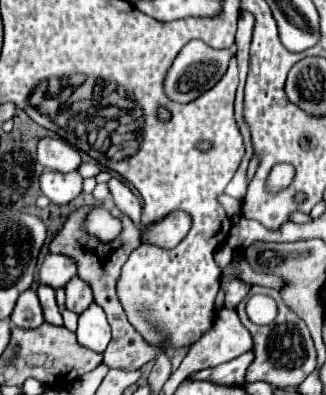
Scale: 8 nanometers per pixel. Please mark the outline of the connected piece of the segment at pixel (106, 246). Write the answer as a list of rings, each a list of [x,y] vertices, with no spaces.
[[[79,207],[75,211],[71,211],[67,221],[61,225],[57,235],[49,243],[49,251],[51,253],[61,253],[61,255],[67,255],[67,257],[75,259],[79,277],[91,283],[91,287],[95,291],[95,303],[101,305],[105,313],[125,313],[123,305],[117,297],[117,279],[121,275],[121,267],[125,265],[125,261],[131,253],[131,219],[125,217],[117,207],[113,207],[111,213],[121,219],[123,231],[115,241],[101,243],[97,237],[91,237],[89,233],[85,233],[85,217],[87,217],[89,211],[91,211],[91,207]]]

